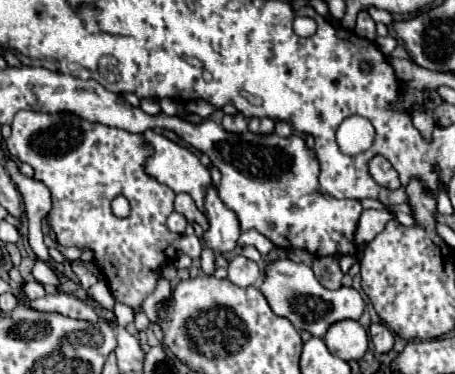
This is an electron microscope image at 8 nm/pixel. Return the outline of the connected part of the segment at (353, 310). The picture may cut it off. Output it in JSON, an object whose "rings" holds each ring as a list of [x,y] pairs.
{"rings":[[[278,260],[276,264],[270,264],[266,268],[266,278],[260,286],[264,296],[268,298],[270,308],[278,314],[288,318],[300,332],[306,330],[312,336],[324,336],[326,328],[338,320],[358,320],[366,308],[366,302],[362,300],[360,292],[354,288],[338,288],[338,290],[328,290],[324,288],[310,266],[306,264],[296,264],[292,260]]]}

